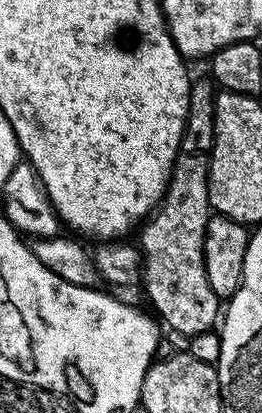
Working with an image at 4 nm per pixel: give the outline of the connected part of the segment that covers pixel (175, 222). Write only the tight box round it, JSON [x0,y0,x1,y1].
[139,77,219,337]

